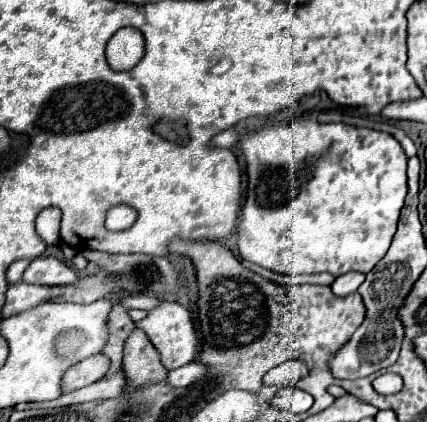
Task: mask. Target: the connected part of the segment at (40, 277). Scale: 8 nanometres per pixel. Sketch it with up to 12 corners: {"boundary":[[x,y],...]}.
{"boundary":[[38,257],[24,281],[48,287],[74,285],[78,273],[54,257]]}

